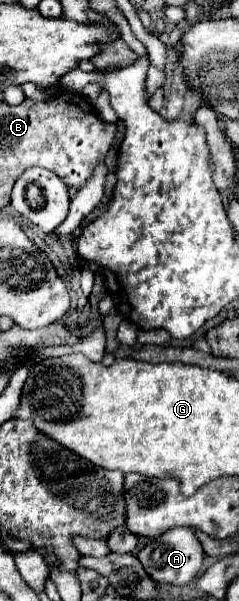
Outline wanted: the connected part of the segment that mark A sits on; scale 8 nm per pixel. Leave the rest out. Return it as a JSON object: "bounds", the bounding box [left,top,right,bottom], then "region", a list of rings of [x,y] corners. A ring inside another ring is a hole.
{"bounds":[138,527,204,585],"region":[[[176,527],[164,535],[160,535],[154,543],[148,543],[138,551],[140,563],[144,563],[144,569],[152,575],[152,579],[158,579],[158,583],[170,583],[170,585],[188,585],[196,573],[202,567],[204,551],[196,537],[194,529],[188,527]]]}

